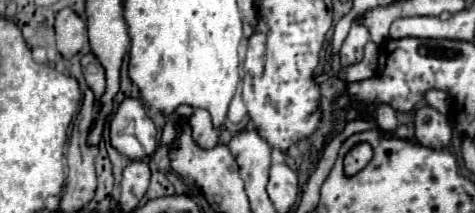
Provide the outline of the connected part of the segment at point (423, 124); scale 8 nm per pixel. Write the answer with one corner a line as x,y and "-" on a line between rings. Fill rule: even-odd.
424,106
414,110
414,136
424,146
444,148
452,138
452,128
442,112

